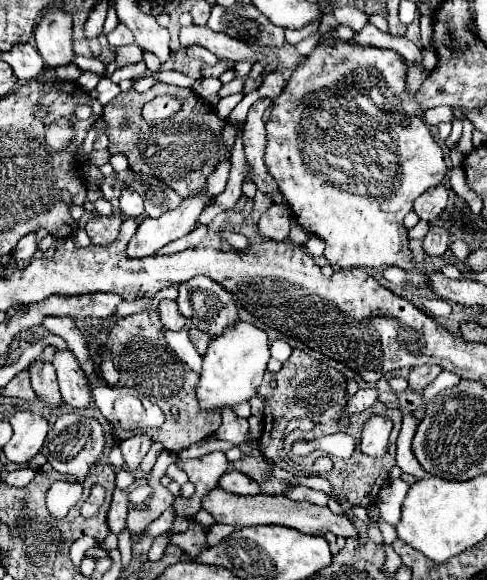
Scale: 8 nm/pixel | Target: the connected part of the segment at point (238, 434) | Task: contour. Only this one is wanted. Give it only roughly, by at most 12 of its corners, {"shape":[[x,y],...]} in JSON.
{"shape":[[224,409],[218,439],[254,445],[248,419]]}

